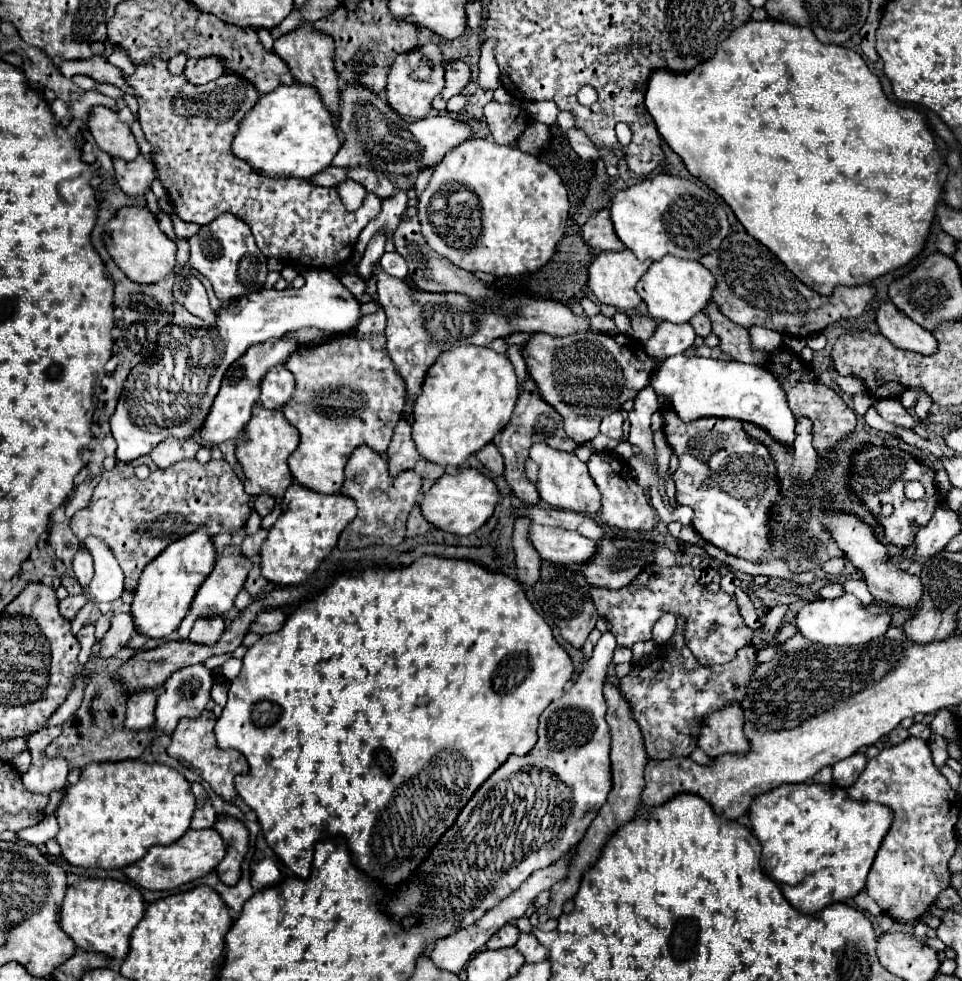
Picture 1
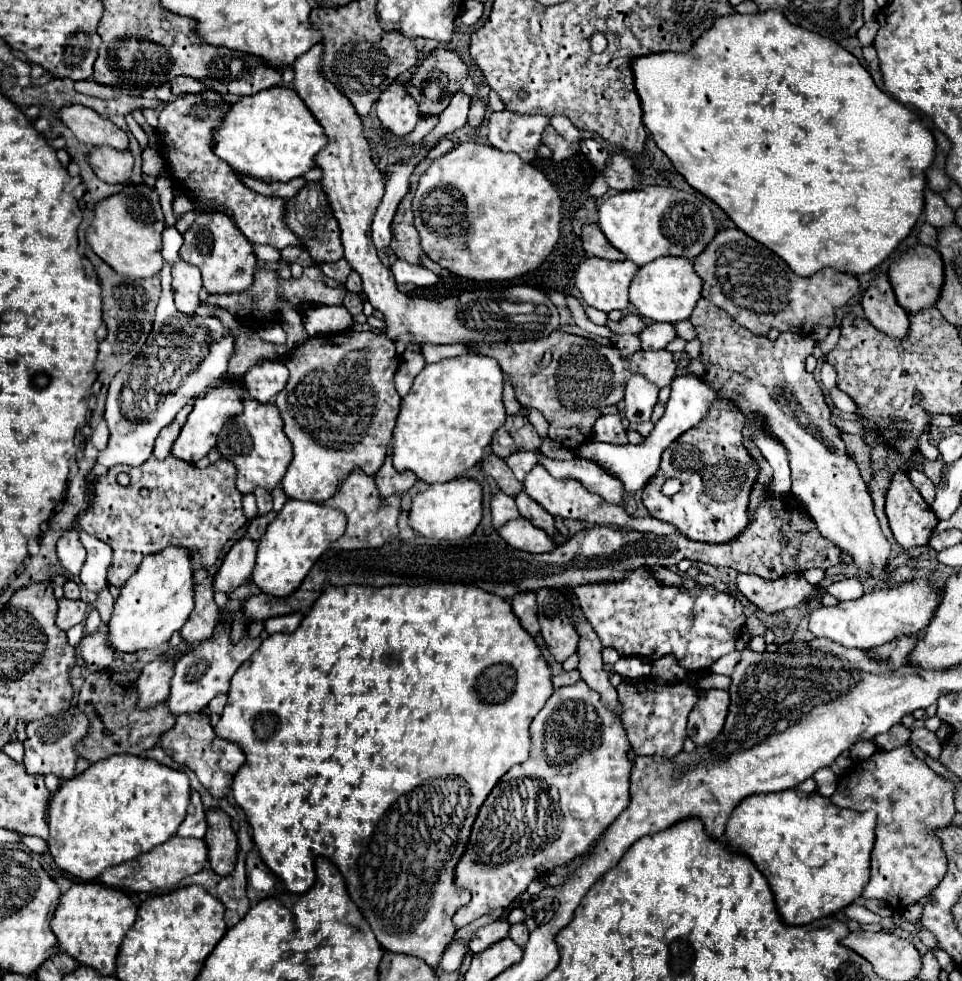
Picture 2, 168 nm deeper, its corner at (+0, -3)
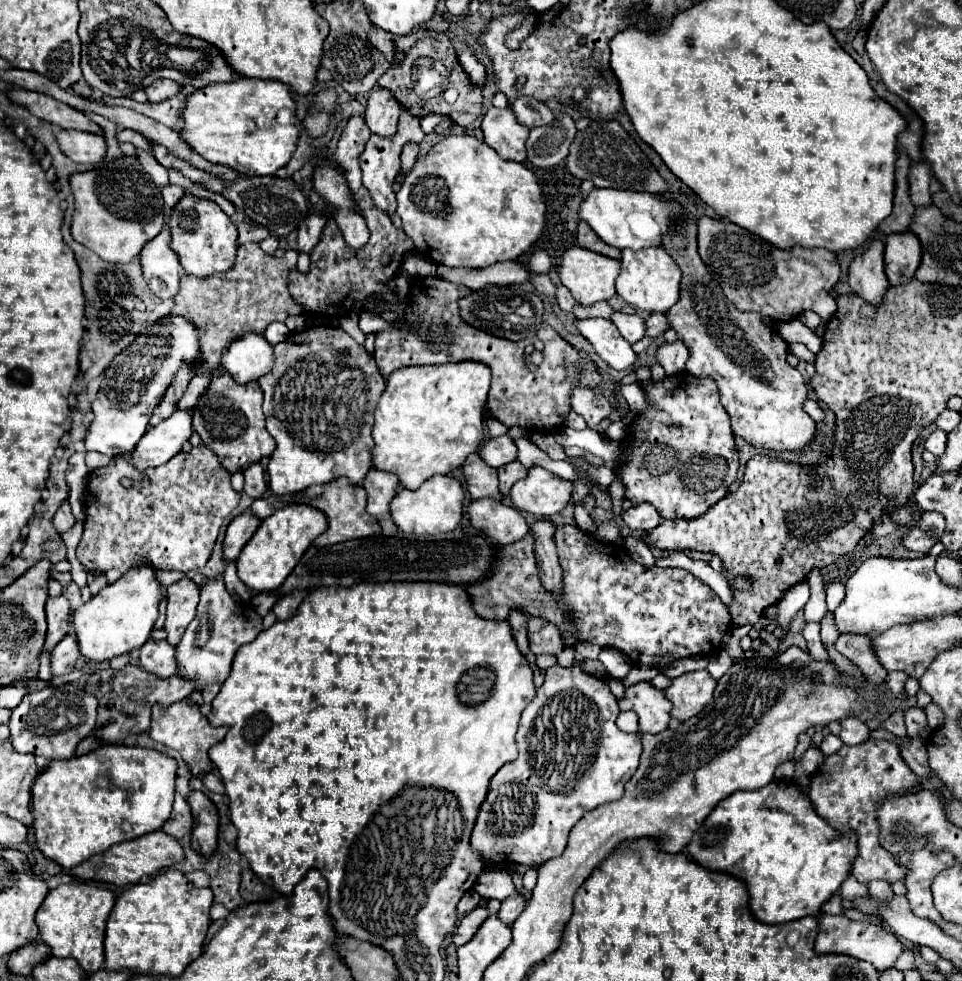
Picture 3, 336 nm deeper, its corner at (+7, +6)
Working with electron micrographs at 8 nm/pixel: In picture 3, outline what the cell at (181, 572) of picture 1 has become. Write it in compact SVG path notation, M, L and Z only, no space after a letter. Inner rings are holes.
M142 562L140 566L132 566L126 574L122 574L120 580L116 580L114 584L108 584L94 598L90 598L90 602L76 608L76 612L74 612L74 634L78 638L80 652L82 652L82 656L86 660L90 660L90 662L112 660L114 656L128 654L128 652L140 648L142 644L146 644L150 640L154 624L156 624L158 616L160 616L160 612L158 612L160 602L166 598L166 588L160 584L158 572L160 570L150 566L148 562Z

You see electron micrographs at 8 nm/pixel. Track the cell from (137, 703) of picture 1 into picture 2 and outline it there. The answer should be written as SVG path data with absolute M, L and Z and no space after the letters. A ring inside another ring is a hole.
M159 655L155 661L147 663L137 679L139 689L139 709L163 703L169 697L169 683L173 677L175 661Z

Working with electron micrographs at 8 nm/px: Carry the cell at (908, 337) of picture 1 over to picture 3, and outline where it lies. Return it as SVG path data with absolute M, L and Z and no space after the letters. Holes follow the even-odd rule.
M874 240L866 252L856 254L848 272L848 284L852 292L864 298L868 304L880 306L884 302L884 294L890 288L890 282L884 272L882 240Z

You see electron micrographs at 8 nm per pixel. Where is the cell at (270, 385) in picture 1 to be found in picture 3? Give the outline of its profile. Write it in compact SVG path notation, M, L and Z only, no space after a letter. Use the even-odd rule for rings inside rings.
M246 334L234 340L222 354L222 366L232 374L238 384L258 382L262 374L274 368L272 344L262 334Z

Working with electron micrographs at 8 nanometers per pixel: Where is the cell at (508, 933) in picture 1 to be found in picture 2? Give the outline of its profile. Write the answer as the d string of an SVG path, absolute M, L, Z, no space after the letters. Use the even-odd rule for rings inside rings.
M505 919L493 921L481 929L475 931L475 935L469 941L469 951L471 953L481 953L483 949L487 949L491 943L497 943L501 939L505 939L509 935L509 923Z

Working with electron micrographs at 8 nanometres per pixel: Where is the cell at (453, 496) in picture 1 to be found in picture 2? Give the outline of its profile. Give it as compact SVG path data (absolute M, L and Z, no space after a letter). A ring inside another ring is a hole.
M453 479L443 485L429 485L423 493L413 497L409 511L409 525L423 537L435 539L465 539L473 535L481 517L483 517L483 491L481 485L473 479Z

